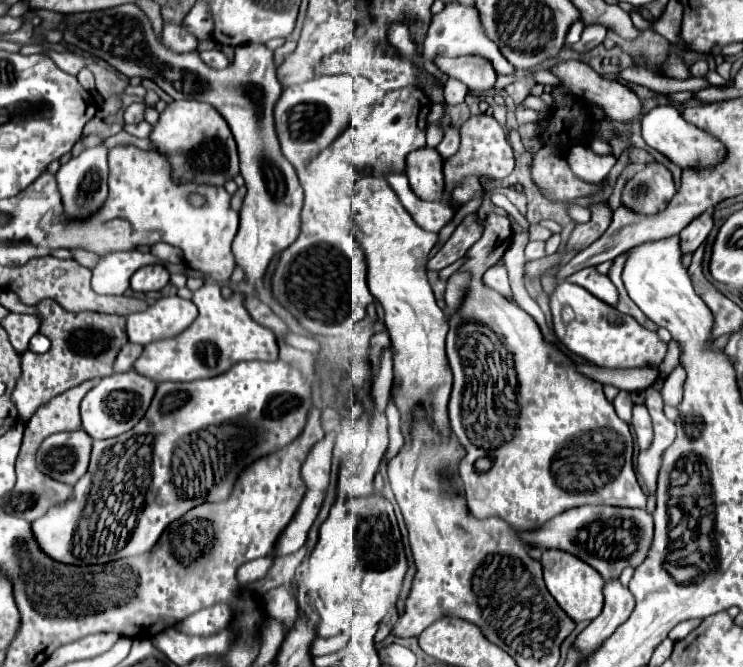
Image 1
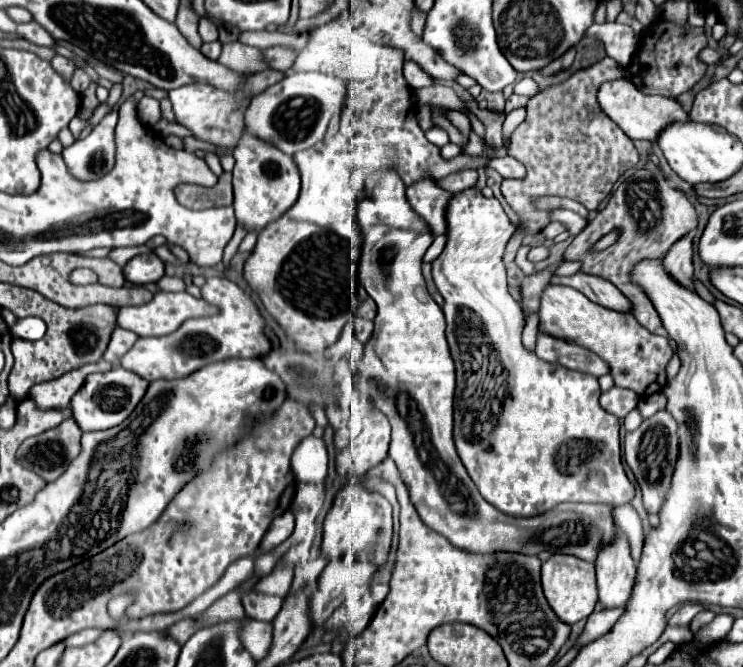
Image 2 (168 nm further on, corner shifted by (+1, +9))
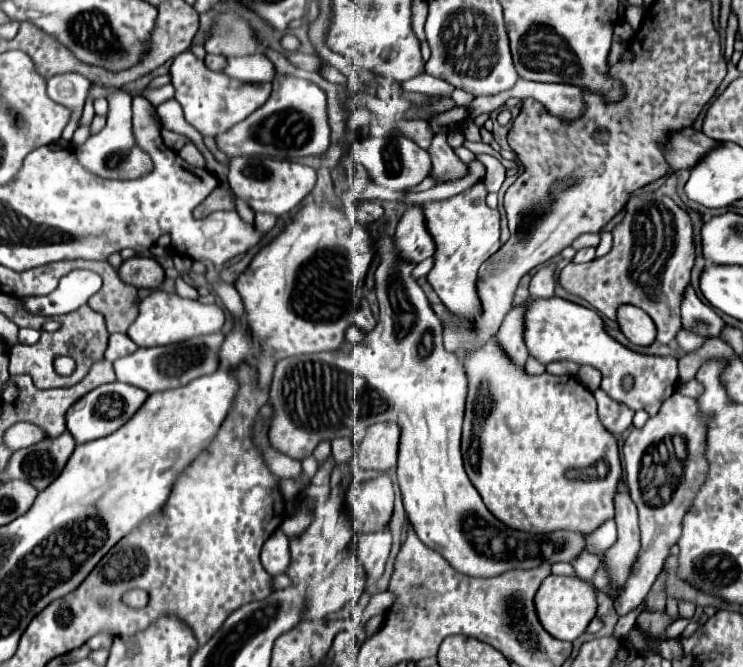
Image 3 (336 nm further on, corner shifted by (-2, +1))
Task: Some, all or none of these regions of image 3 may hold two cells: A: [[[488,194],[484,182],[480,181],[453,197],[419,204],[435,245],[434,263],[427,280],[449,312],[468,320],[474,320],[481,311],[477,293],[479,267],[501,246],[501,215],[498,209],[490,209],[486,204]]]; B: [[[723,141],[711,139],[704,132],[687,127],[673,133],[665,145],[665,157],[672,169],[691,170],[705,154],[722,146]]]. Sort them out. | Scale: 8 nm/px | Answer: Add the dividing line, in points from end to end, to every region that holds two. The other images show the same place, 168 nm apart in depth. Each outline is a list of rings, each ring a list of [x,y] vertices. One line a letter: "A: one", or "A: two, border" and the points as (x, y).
A: one
B: one

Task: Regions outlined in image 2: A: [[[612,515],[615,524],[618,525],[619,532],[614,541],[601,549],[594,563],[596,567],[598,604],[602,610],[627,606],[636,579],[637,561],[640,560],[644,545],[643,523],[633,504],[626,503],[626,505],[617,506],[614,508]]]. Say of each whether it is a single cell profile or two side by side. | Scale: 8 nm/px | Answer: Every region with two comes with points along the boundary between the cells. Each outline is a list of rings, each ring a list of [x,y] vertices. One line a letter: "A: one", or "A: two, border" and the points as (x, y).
A: two, border (619, 531), (627, 538), (632, 557), (636, 561)

